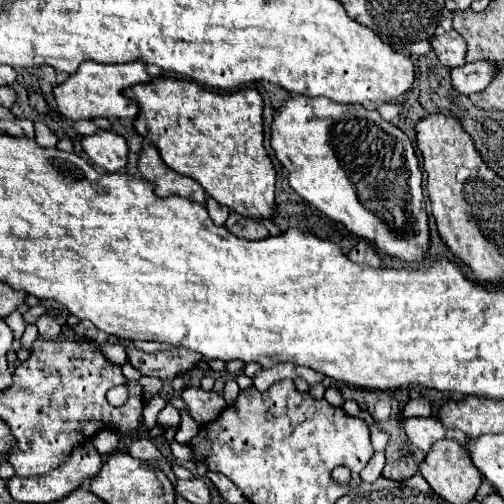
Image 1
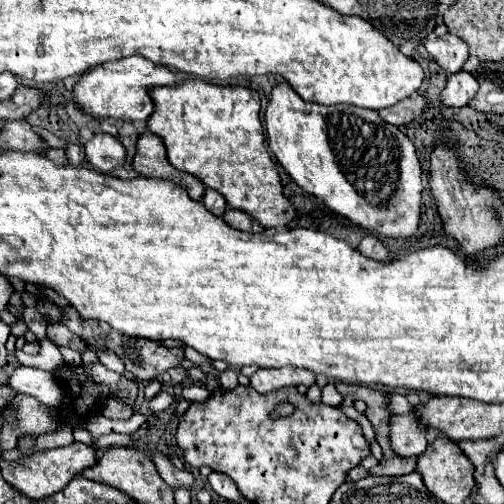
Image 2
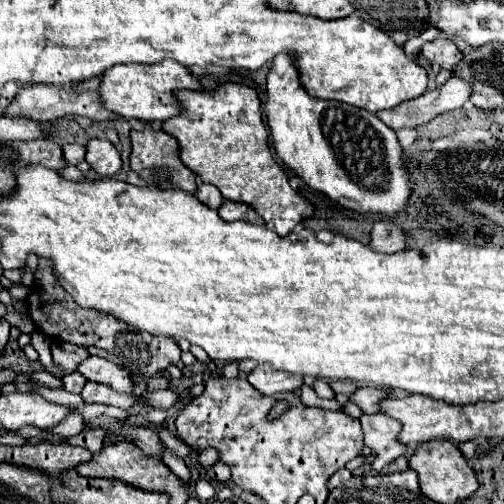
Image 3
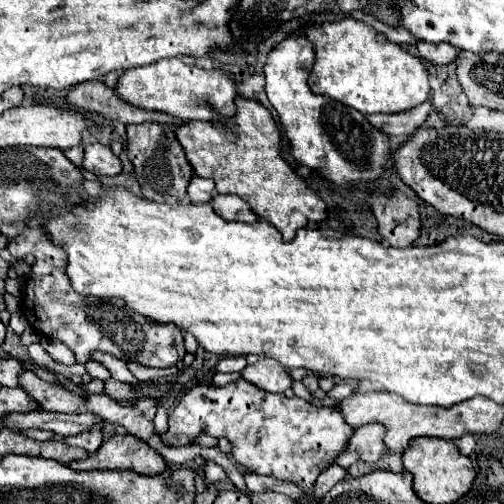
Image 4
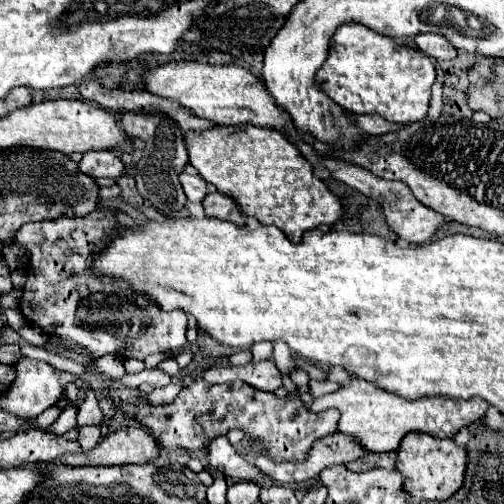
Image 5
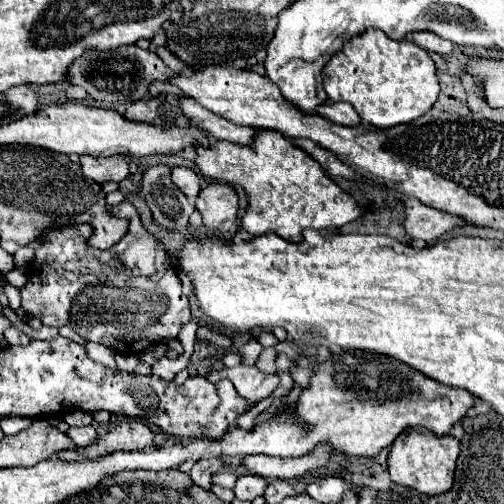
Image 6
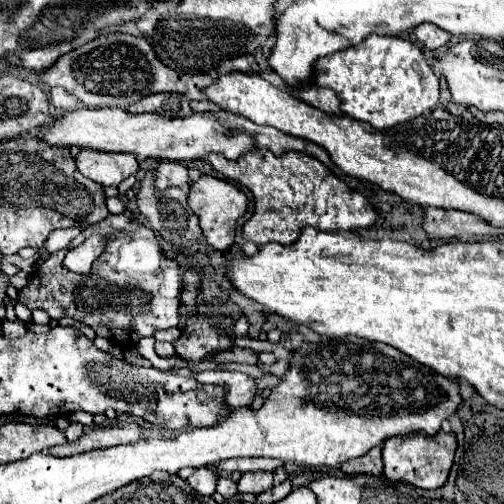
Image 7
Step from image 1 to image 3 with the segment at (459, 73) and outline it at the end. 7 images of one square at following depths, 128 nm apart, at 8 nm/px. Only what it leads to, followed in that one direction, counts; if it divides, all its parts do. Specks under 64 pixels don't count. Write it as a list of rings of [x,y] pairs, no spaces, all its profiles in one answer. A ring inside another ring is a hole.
[[[452,76],[440,90],[426,90],[420,98],[404,102],[400,108],[380,112],[378,116],[384,118],[384,122],[394,130],[402,126],[414,128],[418,124],[430,122],[434,116],[442,112],[462,108],[464,102],[470,98],[470,94],[472,94],[472,86],[464,78]]]

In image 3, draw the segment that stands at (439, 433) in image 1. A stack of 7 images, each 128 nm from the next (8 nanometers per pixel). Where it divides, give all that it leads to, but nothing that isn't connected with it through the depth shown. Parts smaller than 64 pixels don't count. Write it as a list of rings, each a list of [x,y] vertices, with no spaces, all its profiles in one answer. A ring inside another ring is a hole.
[[[362,414],[360,418],[364,430],[364,444],[372,448],[374,462],[372,470],[382,470],[388,462],[396,460],[398,456],[408,452],[406,444],[400,444],[396,436],[400,434],[400,422],[392,420],[392,416],[380,414]]]

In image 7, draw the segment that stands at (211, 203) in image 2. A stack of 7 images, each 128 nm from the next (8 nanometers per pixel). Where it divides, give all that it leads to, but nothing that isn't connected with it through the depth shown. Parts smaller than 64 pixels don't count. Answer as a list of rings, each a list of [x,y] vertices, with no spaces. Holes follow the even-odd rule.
[[[162,162],[156,168],[156,188],[164,190],[168,186],[178,186],[184,192],[188,192],[190,188],[190,180],[188,180],[188,168],[180,162]]]

